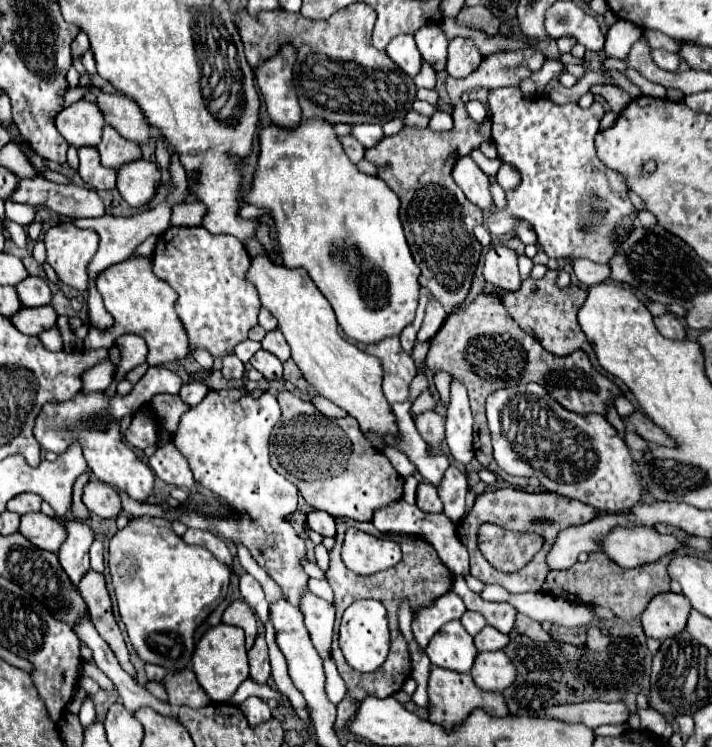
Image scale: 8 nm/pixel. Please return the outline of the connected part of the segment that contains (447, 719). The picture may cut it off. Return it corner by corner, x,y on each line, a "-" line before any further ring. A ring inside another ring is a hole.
432,666
432,670
430,670
428,698
430,698
430,704
428,704
430,722
442,724
444,728
452,728
456,724
460,724
474,708
482,708
492,716
506,716
508,714
508,708
506,708
500,692
484,692
474,684
470,674
452,672
452,670
446,670
440,666

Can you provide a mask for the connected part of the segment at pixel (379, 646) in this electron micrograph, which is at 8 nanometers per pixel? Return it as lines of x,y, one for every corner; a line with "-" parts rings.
358,600
350,604
350,608
343,613
338,638
340,638
340,648
344,652
344,658
354,670
362,670
362,672
378,670
384,664
390,646
386,608
378,600

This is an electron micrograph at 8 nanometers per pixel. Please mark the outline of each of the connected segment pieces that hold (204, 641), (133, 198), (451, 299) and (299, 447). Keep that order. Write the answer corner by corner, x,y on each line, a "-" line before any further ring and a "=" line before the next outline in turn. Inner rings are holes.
222,622
206,630
192,654
192,670
212,702
226,702
236,692
236,688
248,678
248,656
244,648
242,628
=
136,160
118,170
118,192
130,206
140,208
154,198
160,178
162,174
154,162
=
463,101
456,102
452,113
454,127
448,132
420,132
420,130
400,130
396,136
392,138
382,138
376,146
368,148
364,158
370,160
376,170
378,170
378,178
382,178
398,196
400,196
400,222
402,228
406,232
406,240
408,246
412,250
412,256
420,268
420,284
424,288
428,288
428,292
432,292
432,296
440,302
440,304
460,304
468,290
470,290
470,282
482,252
480,242
476,240
472,228
476,224
482,224
482,210
478,206
474,206
464,192
456,186
456,182
452,180
452,170
454,164
462,158
462,156
470,156
470,152
474,148
478,148
482,142
490,140
490,130
492,130
492,122
490,116
486,116
484,122
476,122
468,116
=
280,392
278,404
282,408
282,416
272,430
270,460
272,460
272,466
298,488
306,504
310,504
316,510
330,512
336,518
342,516
342,518
352,518
356,522
370,522
372,512
376,508
386,506
402,496
404,478
398,476
390,460
364,438
358,422
352,416
328,418
322,412
318,412
308,400
302,400
290,392

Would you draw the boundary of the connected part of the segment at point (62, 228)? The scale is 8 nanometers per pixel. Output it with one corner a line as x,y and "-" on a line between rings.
56,224
46,236
46,262
58,274
58,280
84,292
88,288
86,264
98,250
98,234
74,224

